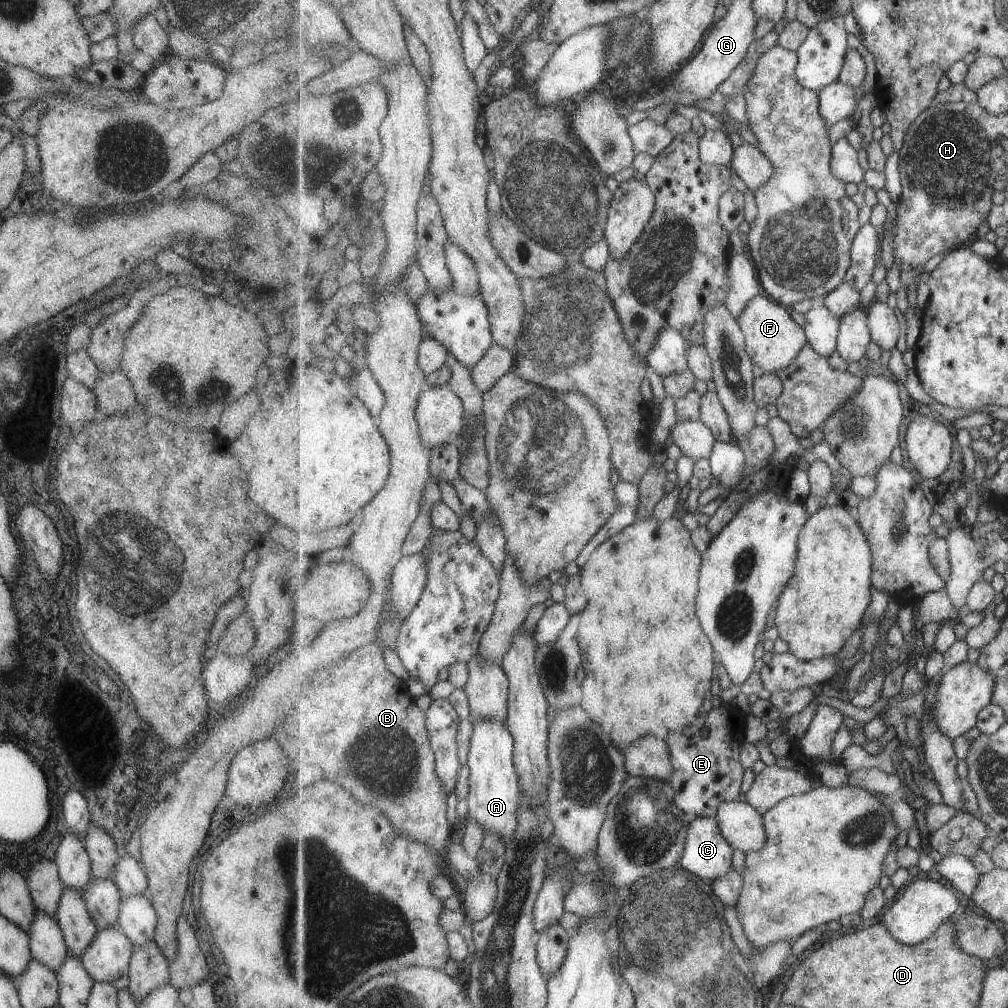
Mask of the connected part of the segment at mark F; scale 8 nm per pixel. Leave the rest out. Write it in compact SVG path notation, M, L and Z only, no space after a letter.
M763 290L751 299L744 308L743 314L738 318L746 334L748 353L754 363L765 373L776 373L786 369L808 343L806 330L791 318L790 311L791 308L777 302Z

